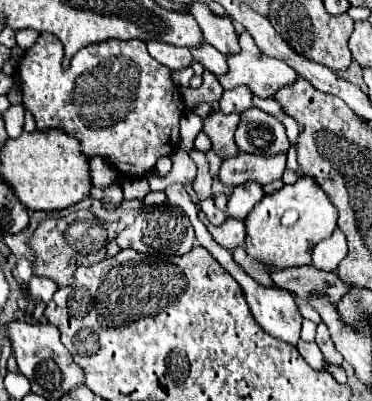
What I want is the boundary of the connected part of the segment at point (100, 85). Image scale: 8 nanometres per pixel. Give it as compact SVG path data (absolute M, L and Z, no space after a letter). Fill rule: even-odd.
M41 34L37 38L37 42L25 50L21 62L17 64L17 80L21 80L21 94L23 94L23 106L27 112L33 114L35 118L35 124L39 130L49 130L49 128L59 128L63 130L65 134L77 138L81 142L81 150L85 156L103 156L103 158L109 158L111 164L123 172L123 176L129 176L129 178L143 178L149 174L149 170L155 168L155 162L161 158L161 156L169 156L181 142L179 138L179 118L183 114L183 98L181 94L177 94L177 88L171 80L171 70L163 64L159 64L149 52L147 52L147 46L143 40L107 40L107 42L99 42L95 46L85 46L83 50L79 50L71 60L69 60L69 66L65 68L63 66L63 58L65 58L65 52L63 52L63 44L59 42L59 38L55 38L53 34Z

